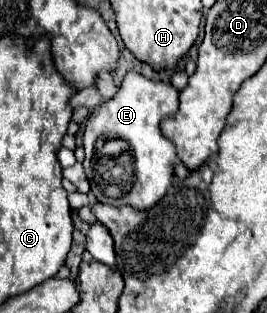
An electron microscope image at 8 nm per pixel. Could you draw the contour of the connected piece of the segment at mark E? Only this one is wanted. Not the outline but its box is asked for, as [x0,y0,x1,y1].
[84,72,178,210]

